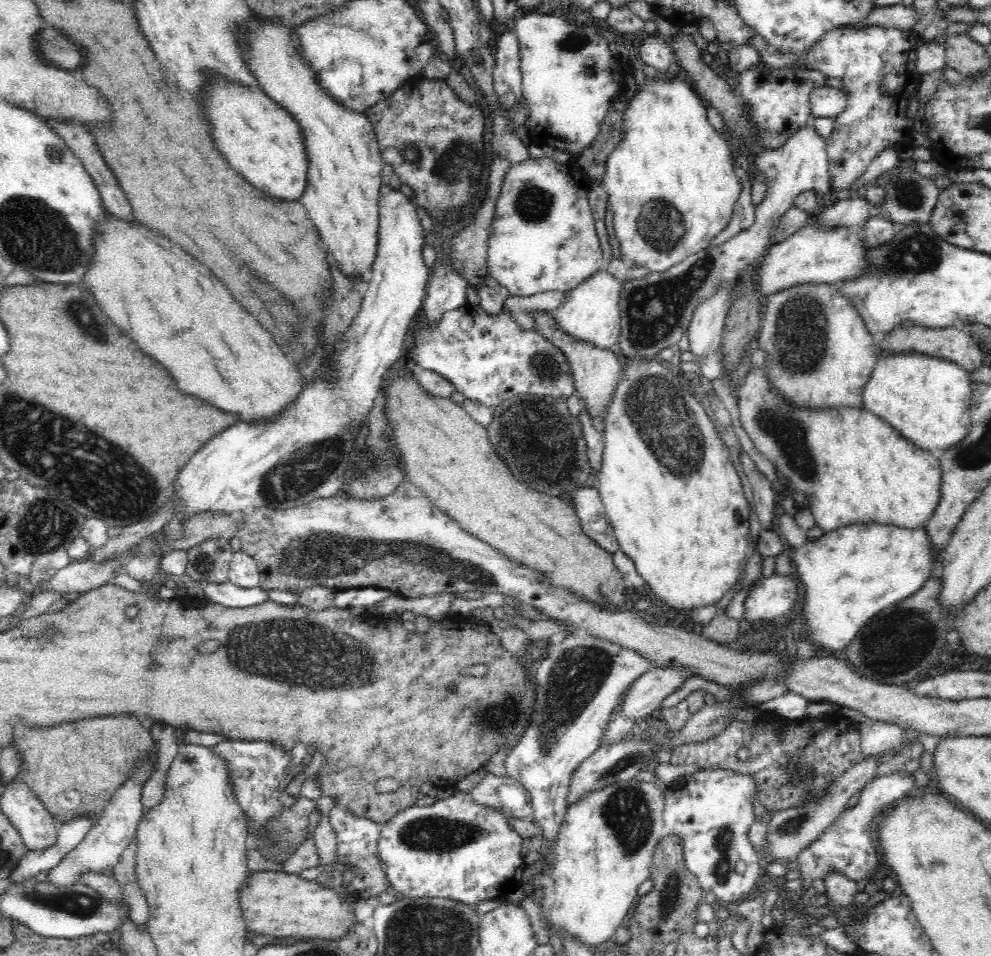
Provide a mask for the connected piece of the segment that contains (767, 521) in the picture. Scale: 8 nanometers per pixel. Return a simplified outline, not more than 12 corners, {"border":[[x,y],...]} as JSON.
{"border":[[743,450],[742,470],[751,482],[760,530],[772,523],[775,497],[772,482]]}

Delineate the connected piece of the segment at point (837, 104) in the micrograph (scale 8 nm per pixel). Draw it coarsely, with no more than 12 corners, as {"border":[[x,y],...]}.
{"border":[[824,85],[810,92],[811,115],[838,117],[847,95]]}

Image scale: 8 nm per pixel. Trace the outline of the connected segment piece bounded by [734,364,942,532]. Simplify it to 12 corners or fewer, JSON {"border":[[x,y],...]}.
{"border":[[734,392],[754,447],[832,532],[920,528],[937,454],[863,408]]}

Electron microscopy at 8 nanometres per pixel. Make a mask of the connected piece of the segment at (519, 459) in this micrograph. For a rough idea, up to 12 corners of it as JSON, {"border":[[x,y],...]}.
{"border":[[516,395],[487,437],[513,475],[565,499],[591,466],[562,399]]}

